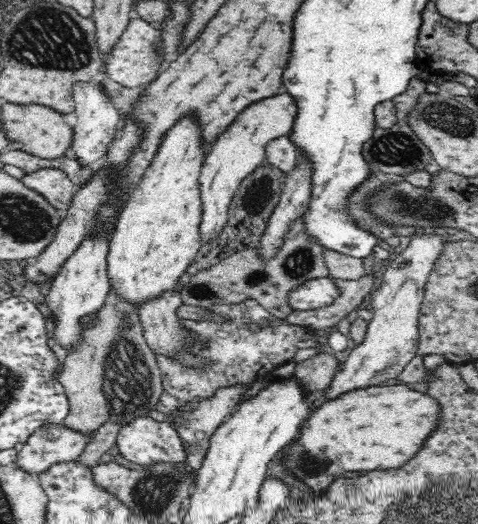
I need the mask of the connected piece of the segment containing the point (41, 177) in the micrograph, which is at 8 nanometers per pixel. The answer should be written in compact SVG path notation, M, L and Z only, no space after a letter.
M41 168L35 171L22 179L25 186L43 195L55 208L68 209L80 188L60 168Z

